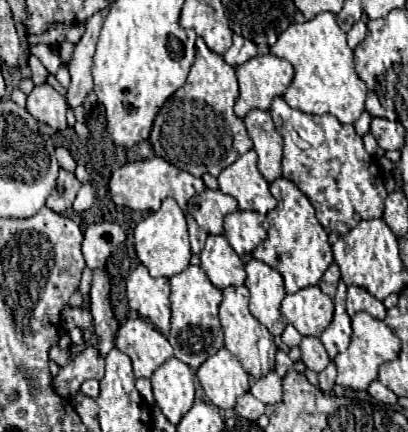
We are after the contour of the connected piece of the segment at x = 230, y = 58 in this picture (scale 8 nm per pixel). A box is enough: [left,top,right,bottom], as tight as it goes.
[223,34,257,66]

